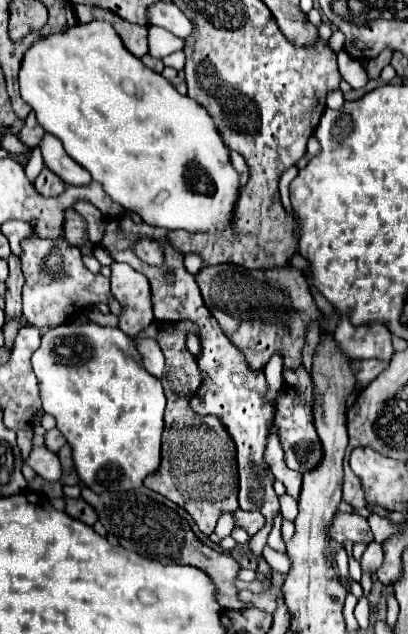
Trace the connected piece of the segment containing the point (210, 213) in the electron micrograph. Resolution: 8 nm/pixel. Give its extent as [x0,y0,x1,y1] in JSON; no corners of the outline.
[19,19,239,235]

